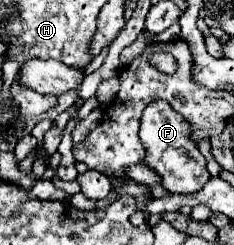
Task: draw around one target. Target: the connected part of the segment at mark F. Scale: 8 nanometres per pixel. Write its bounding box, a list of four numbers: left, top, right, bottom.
[140,99,210,193]

